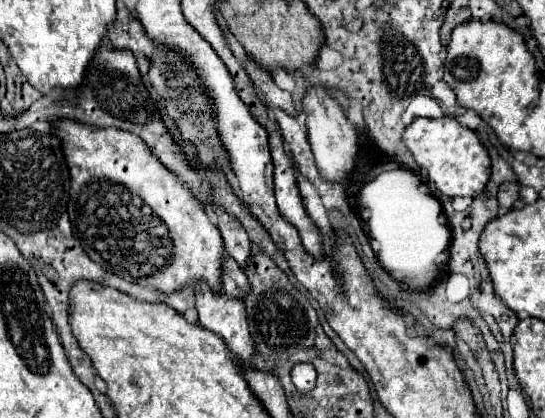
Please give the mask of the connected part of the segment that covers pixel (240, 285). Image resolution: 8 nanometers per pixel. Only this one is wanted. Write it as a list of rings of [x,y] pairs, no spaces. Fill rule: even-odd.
[[[223,254],[223,288],[229,296],[239,300],[243,300],[249,292],[249,284],[241,266],[235,266],[235,260],[227,254]]]

